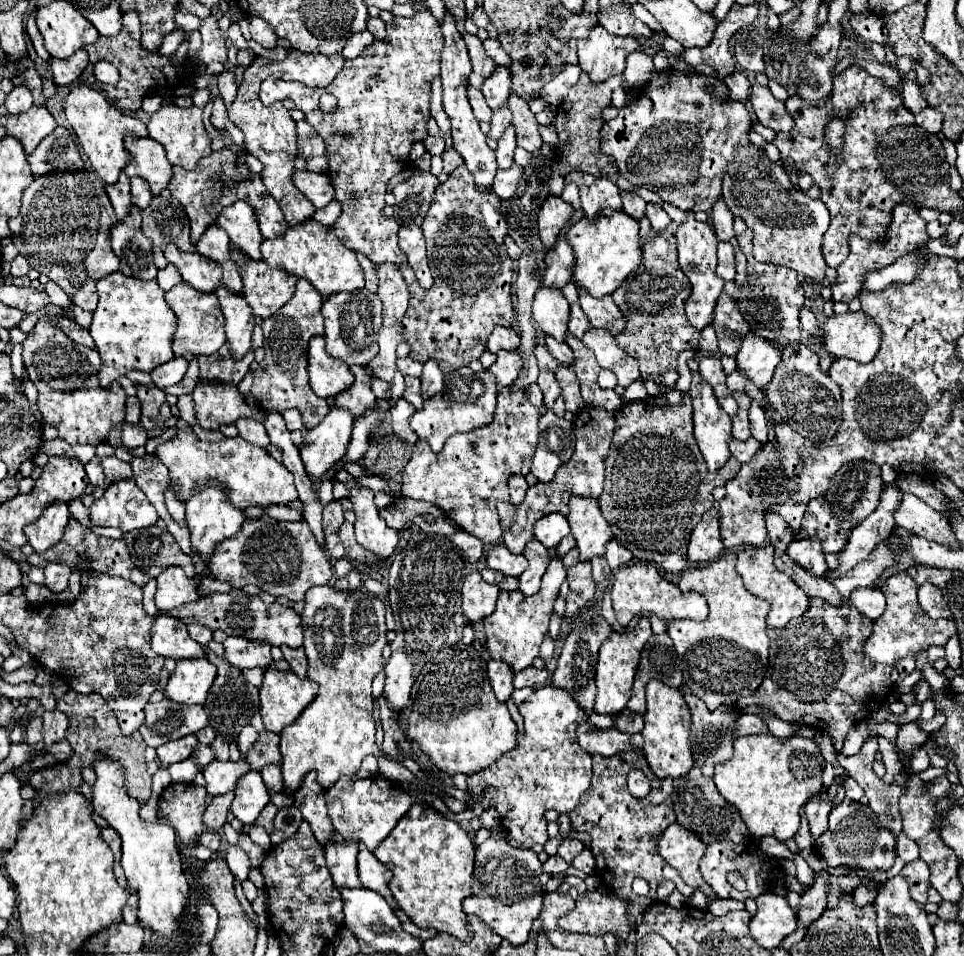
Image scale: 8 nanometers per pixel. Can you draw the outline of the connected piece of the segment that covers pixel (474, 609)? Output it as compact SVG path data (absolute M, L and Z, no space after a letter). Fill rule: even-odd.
M478 571L470 573L462 587L462 611L470 621L480 621L496 607L500 589L482 579Z

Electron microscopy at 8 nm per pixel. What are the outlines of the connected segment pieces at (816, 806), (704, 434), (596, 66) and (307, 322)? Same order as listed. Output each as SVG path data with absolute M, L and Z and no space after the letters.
M832 785L832 787L826 789L824 795L812 797L812 799L804 805L806 819L808 819L808 823L810 823L810 831L812 831L812 837L814 837L814 839L828 829L828 815L830 815L830 811L832 811L832 801L834 801L834 797L836 797L836 791L838 791L838 787Z
M690 359L688 367L692 371L692 385L690 385L688 395L692 397L692 405L694 405L694 437L698 441L698 447L704 455L704 461L706 461L708 469L716 471L730 457L730 451L728 451L728 441L732 439L730 415L726 415L726 411L718 405L718 399L714 397L714 391L710 389L710 385L706 385L706 381L702 381L702 375L698 373L698 361Z
M596 25L590 29L590 35L586 39L578 39L578 65L590 75L594 83L600 83L610 75L622 73L622 69L626 67L626 57L632 51L645 52L652 57L662 52L670 66L675 62L675 57L664 49L646 47L632 37L612 35Z
M298 281L292 299L278 309L274 317L264 319L264 349L266 355L260 361L258 369L254 371L254 385L252 395L258 399L260 409L264 411L286 411L286 409L300 409L304 417L304 427L314 429L330 411L326 399L320 399L308 385L308 341L314 335L322 335L324 319L322 319L322 295L310 285L310 281Z

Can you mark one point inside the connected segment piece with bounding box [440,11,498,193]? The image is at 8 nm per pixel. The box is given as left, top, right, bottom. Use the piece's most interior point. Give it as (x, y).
(469, 141)

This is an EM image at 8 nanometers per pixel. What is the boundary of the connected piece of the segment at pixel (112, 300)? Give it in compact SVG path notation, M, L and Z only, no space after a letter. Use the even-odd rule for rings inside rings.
M116 271L98 281L98 295L100 301L92 317L90 333L102 357L102 369L98 373L102 387L110 387L112 381L130 371L150 373L154 367L174 359L170 341L176 333L176 317L156 281L140 281Z

